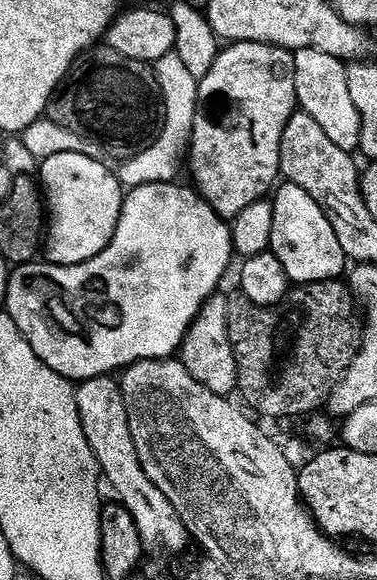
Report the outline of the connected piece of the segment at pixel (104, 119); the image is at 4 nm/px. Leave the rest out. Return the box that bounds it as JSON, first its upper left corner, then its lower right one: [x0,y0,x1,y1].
[45,47,163,159]

